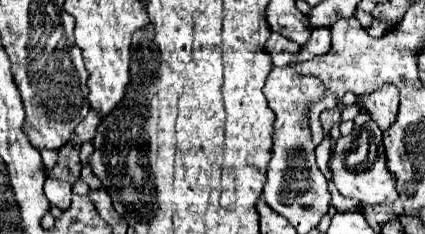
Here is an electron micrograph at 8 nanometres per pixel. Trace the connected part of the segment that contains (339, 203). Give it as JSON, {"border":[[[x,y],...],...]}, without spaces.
{"border":[[[332,179],[328,181],[328,189],[331,193],[331,203],[336,208],[337,212],[343,213],[347,211],[360,212],[357,207],[357,202],[343,197],[335,187]]]}

